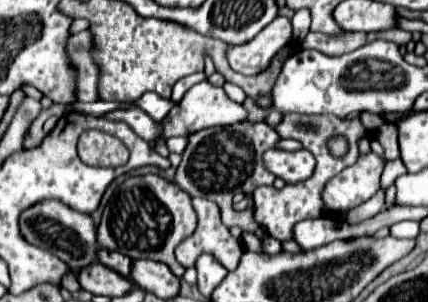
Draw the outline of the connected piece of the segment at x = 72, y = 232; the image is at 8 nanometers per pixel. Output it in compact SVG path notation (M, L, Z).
M48 201L48 203L38 203L36 207L30 207L20 215L20 231L24 239L44 251L54 253L60 257L70 269L80 269L88 267L98 261L98 241L96 241L96 225L90 215L72 211L60 201Z

